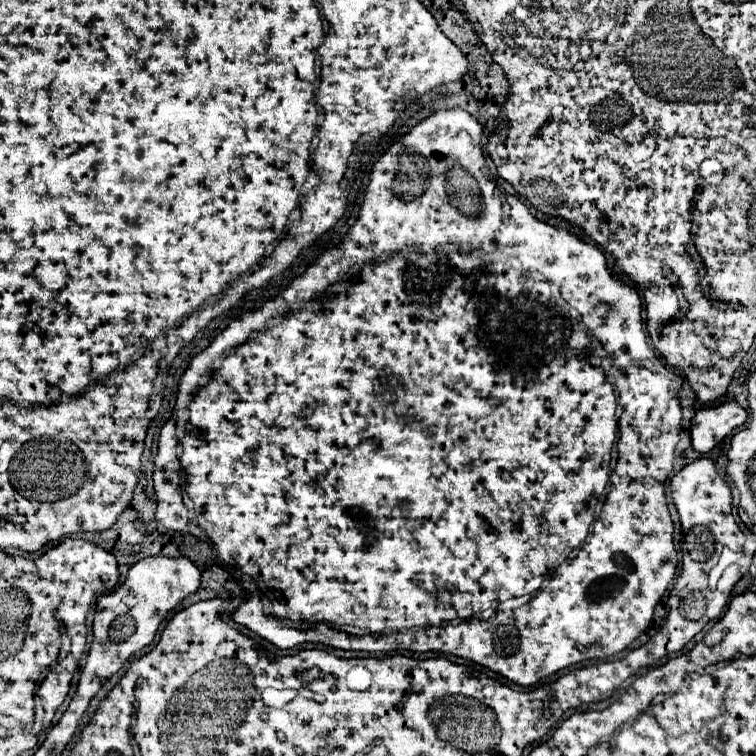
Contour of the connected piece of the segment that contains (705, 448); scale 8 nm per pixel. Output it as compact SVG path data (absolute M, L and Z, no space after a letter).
M735 400L723 402L713 408L697 410L691 424L693 448L701 454L707 454L727 434L731 434L735 428L741 428L745 420L747 420L747 410L741 408Z

